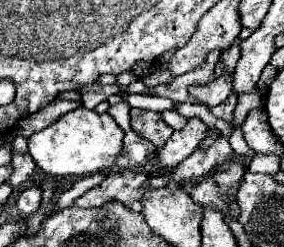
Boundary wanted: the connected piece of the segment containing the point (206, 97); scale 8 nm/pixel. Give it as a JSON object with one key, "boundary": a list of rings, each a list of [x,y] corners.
{"boundary":[[[218,77],[210,85],[192,85],[192,87],[188,87],[188,93],[194,95],[198,103],[212,109],[214,105],[224,103],[226,97],[232,93],[232,79]]]}

